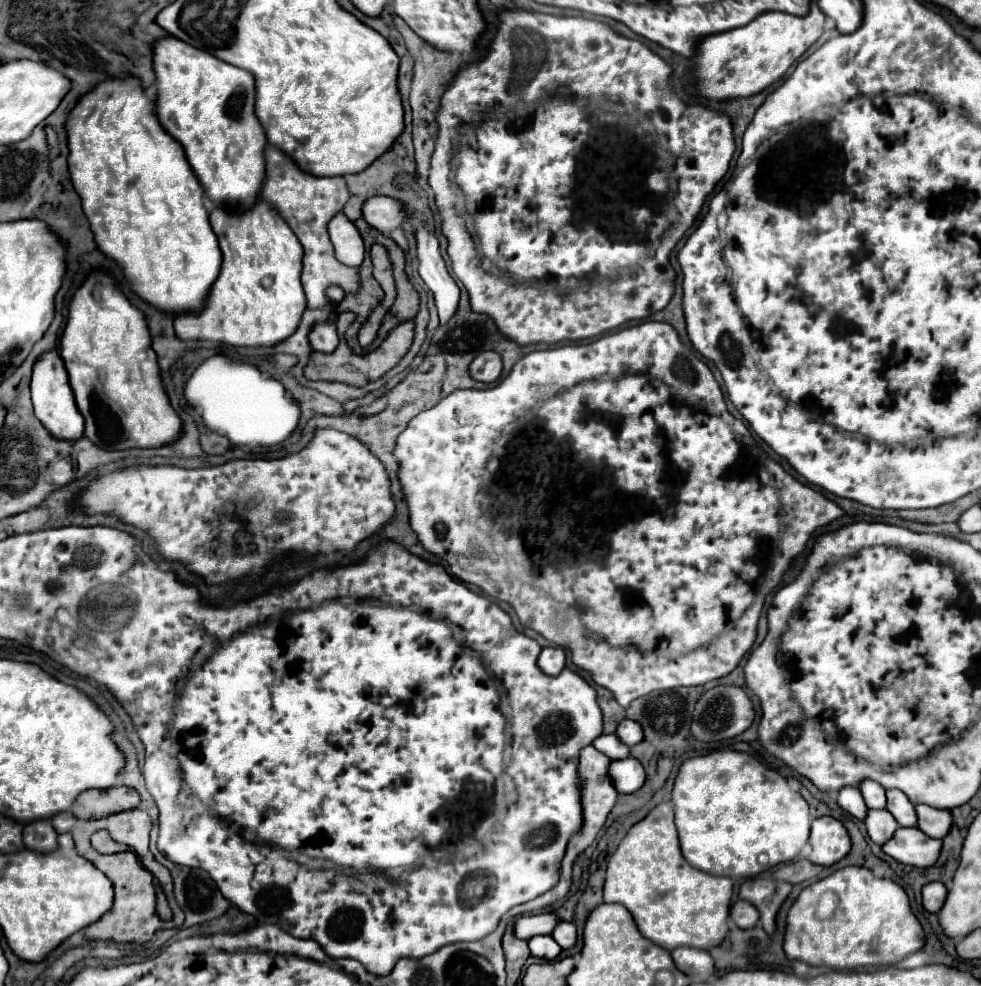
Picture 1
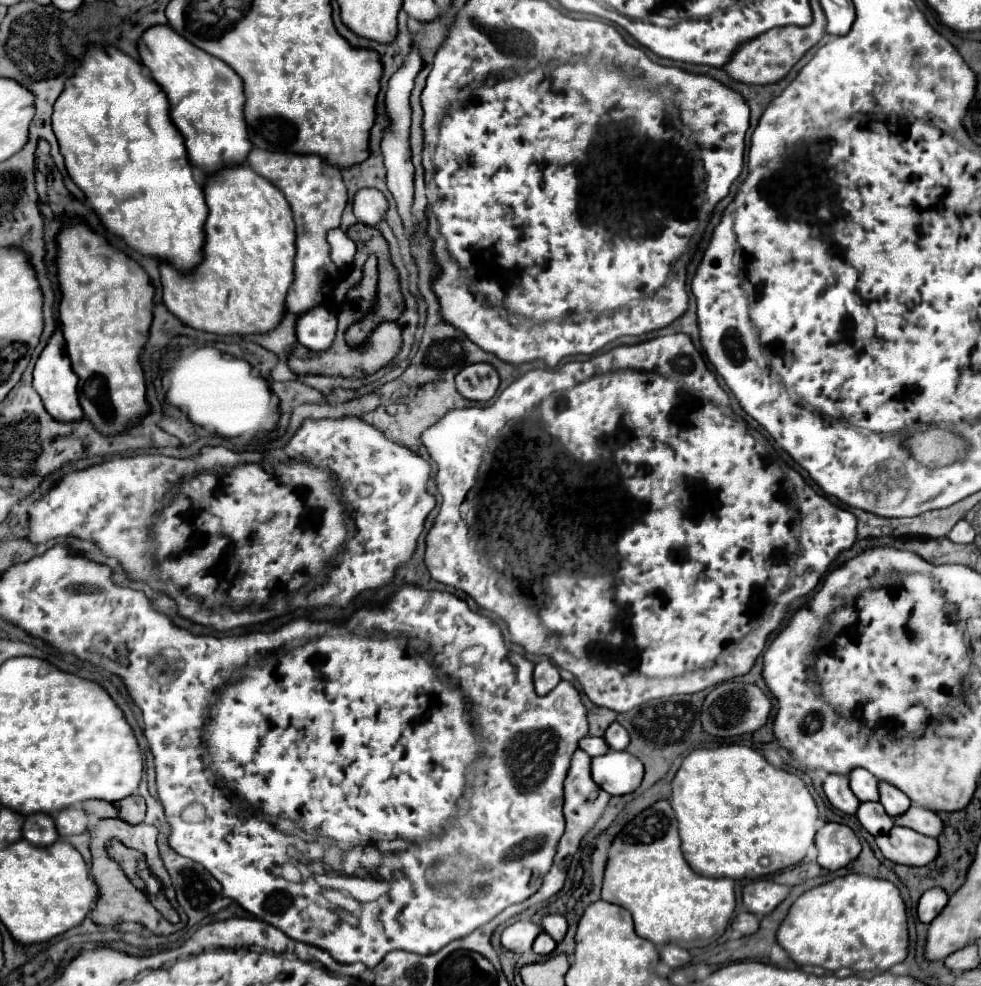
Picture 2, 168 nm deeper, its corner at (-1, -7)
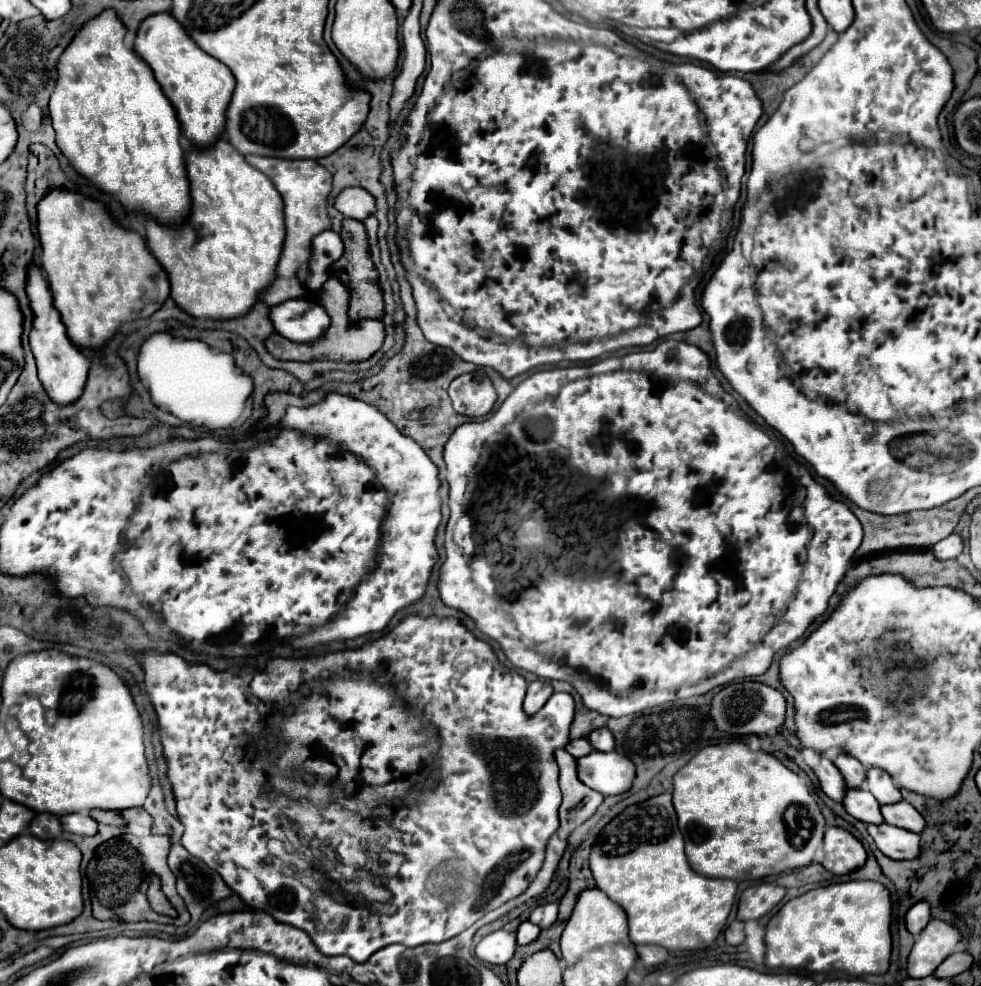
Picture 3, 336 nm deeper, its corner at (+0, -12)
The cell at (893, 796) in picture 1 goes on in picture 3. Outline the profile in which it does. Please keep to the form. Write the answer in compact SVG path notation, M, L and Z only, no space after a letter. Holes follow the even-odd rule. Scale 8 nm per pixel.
M868 767L866 769L866 787L876 797L876 801L880 805L888 805L888 803L902 801L900 789L892 783L892 777L884 769Z

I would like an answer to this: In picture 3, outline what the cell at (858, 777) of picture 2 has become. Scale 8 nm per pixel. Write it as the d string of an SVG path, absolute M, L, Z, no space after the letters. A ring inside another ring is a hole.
M840 753L834 759L834 765L840 769L846 785L850 785L850 787L862 787L864 779L866 779L866 769L862 767L862 763L858 759L850 757L848 753Z

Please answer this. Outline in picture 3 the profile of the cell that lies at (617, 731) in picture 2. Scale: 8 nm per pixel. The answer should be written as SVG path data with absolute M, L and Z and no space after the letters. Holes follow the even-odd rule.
M600 727L600 729L592 731L588 735L588 741L596 751L612 751L614 749L614 737L606 727Z

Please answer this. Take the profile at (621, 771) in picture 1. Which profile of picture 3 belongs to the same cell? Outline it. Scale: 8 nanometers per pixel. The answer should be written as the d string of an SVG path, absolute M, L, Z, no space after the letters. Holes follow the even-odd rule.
M592 751L578 759L580 781L602 795L620 795L628 791L634 775L634 763L616 751Z

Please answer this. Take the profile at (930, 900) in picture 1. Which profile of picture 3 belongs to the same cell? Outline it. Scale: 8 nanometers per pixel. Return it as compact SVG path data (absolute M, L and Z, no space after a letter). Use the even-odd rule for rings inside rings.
M920 901L916 903L914 907L908 909L906 913L906 929L912 933L912 935L918 935L930 921L930 905Z

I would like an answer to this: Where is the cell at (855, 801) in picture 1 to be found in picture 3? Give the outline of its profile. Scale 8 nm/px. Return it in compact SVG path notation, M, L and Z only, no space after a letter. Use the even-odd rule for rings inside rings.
M822 757L820 763L814 767L814 773L816 773L818 781L820 781L822 791L824 791L830 799L834 799L834 801L842 801L842 799L844 799L844 791L846 791L844 777L840 775L838 767L836 767L830 759Z

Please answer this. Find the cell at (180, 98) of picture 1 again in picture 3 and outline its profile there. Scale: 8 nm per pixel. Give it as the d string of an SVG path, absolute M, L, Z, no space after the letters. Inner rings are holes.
M170 11L156 13L154 17L142 21L134 49L146 63L150 63L154 77L160 83L164 95L174 105L182 133L190 139L190 143L194 147L196 143L200 147L212 145L224 133L226 107L236 85L230 69L202 51Z

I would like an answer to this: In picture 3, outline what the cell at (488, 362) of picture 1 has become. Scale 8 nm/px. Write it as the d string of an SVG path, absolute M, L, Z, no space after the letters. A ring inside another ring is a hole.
M484 371L456 377L448 389L454 411L468 417L484 417L496 403L496 391Z

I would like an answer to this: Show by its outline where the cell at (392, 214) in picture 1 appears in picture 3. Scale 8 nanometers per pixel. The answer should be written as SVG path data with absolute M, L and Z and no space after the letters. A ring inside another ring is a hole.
M350 187L350 189L342 189L336 195L334 209L338 209L344 217L362 221L376 211L376 205L374 205L374 197L370 193L366 193L366 189Z

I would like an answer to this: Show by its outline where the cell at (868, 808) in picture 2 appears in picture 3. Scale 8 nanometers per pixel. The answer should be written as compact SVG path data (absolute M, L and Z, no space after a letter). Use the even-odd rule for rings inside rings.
M846 789L842 805L846 811L864 823L882 823L882 813L876 797L868 789Z

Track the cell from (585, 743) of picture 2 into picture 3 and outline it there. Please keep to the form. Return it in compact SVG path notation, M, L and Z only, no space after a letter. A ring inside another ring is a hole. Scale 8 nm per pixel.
M572 739L568 745L566 745L566 751L570 751L576 759L578 757L584 757L592 751L592 745L588 743L588 739Z

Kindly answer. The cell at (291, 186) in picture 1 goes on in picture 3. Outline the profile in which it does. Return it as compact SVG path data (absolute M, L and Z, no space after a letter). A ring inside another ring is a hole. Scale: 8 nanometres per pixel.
M246 155L246 161L260 169L284 201L284 225L286 225L286 239L282 247L282 255L276 265L276 277L274 281L260 293L260 299L266 305L278 305L286 299L306 297L306 277L308 277L308 259L310 257L310 241L314 235L330 229L330 219L326 211L326 199L332 187L332 177L318 165L314 159L278 159L278 157L258 157L258 155Z

